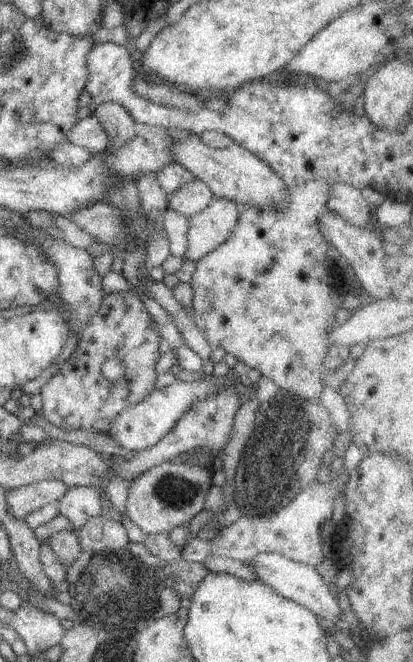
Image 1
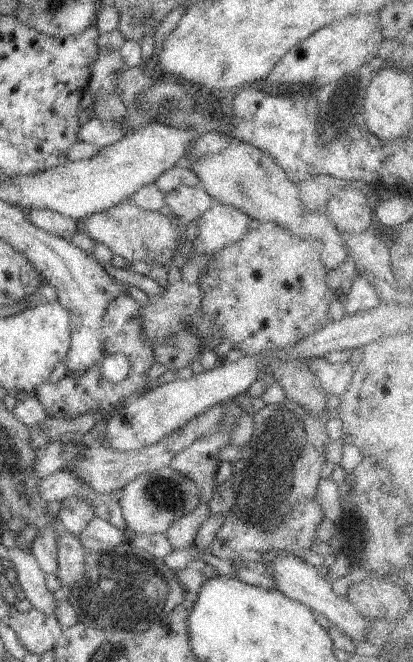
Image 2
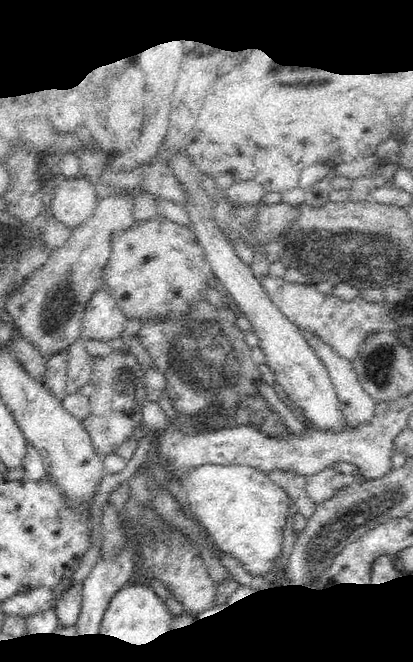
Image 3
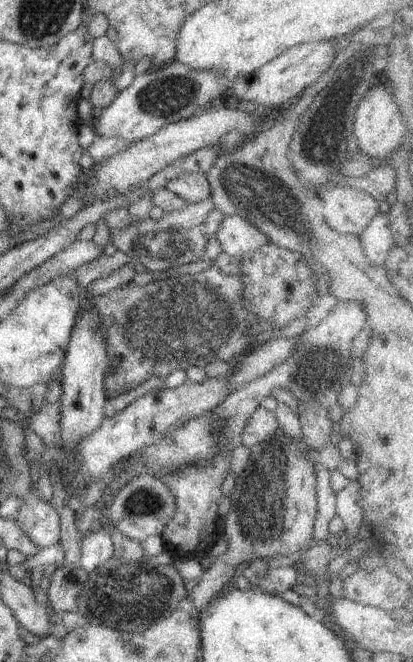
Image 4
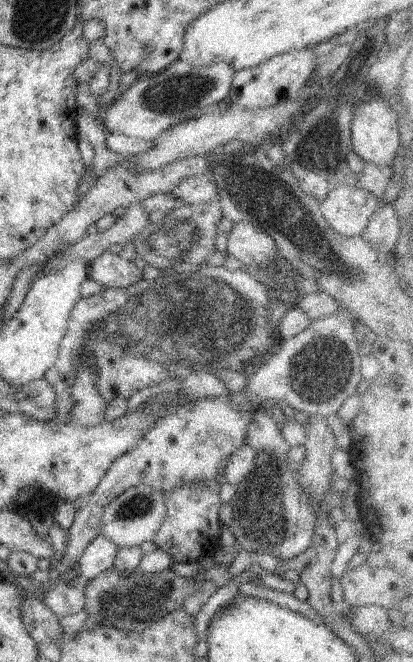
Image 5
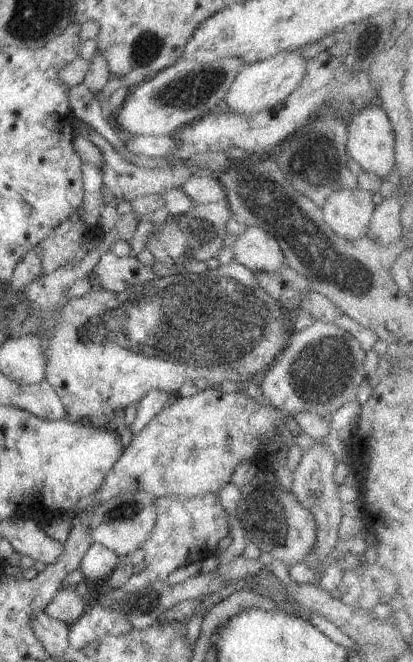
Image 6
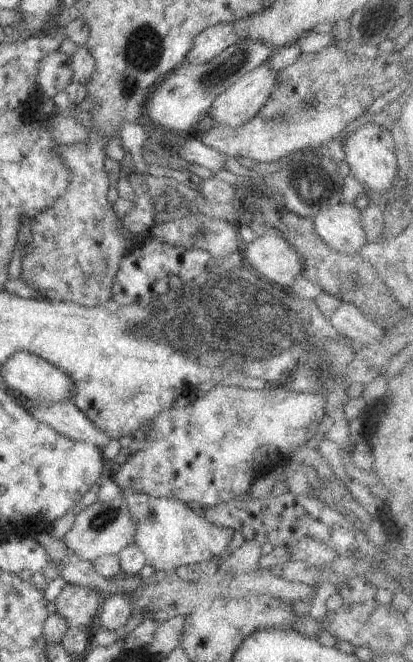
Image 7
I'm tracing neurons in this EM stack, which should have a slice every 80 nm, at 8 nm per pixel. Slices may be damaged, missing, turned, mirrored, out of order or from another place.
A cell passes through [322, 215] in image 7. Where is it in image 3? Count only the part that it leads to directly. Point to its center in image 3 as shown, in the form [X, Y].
[73, 201]

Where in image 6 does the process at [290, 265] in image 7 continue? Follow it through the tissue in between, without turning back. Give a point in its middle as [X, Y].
[257, 250]

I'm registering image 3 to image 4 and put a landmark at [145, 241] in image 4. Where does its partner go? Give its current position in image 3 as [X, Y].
[120, 402]

